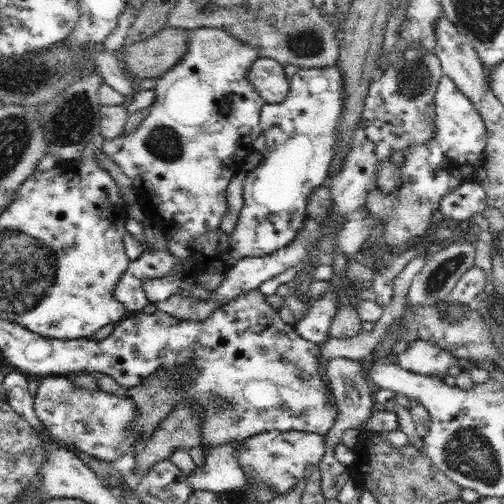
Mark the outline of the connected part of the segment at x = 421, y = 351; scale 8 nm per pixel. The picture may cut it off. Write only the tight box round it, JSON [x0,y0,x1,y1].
[397,339,458,379]

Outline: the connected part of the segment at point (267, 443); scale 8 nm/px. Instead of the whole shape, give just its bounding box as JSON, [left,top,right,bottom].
[237,431,326,494]

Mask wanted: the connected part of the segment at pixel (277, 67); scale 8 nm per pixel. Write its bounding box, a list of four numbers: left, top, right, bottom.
[247,57,290,104]

